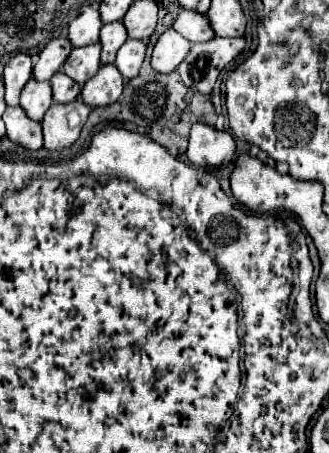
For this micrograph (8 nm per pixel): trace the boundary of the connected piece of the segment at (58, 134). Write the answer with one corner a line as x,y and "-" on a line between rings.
74,100
68,104
52,104
42,120
44,146
48,150
62,150
74,144
90,110
92,108
82,100

